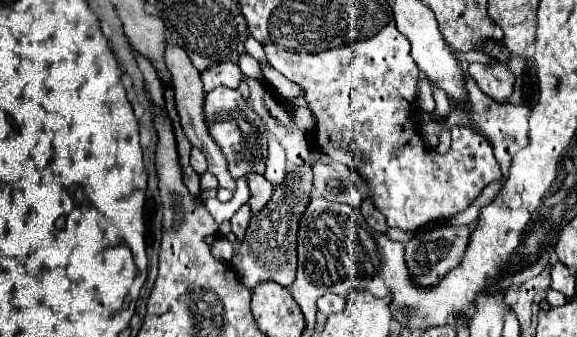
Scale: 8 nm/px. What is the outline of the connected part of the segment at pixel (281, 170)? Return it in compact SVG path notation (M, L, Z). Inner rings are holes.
M270 142L264 178L272 186L280 186L284 182L284 178L286 178L286 154L284 154L284 148L278 142Z

